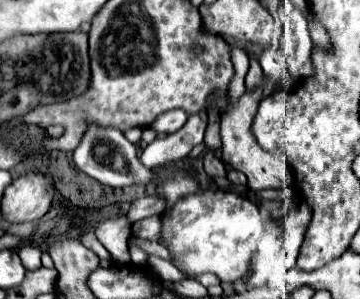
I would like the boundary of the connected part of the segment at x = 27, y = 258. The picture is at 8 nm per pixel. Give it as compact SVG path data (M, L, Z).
M23 244L17 252L22 264L28 270L36 270L42 266L41 255L42 250L33 244Z

